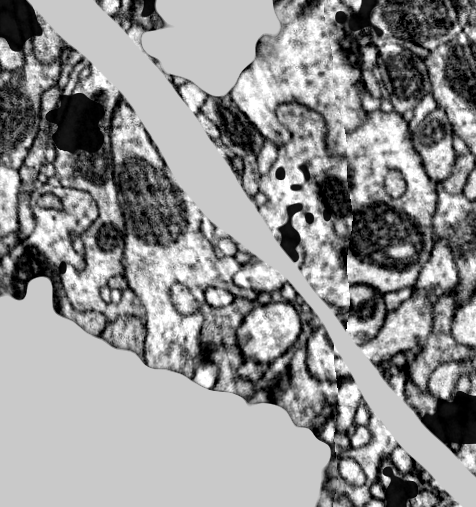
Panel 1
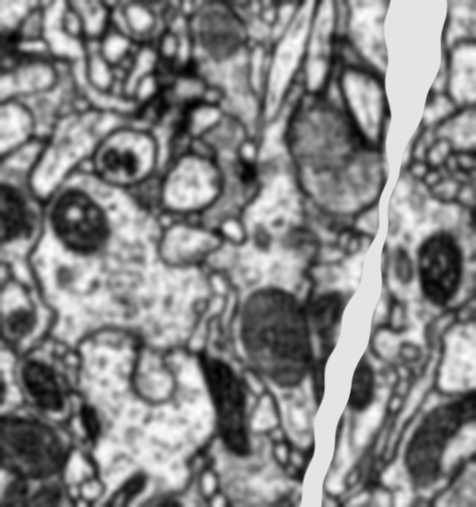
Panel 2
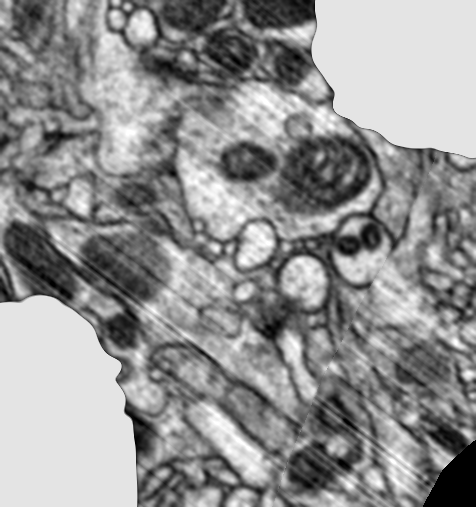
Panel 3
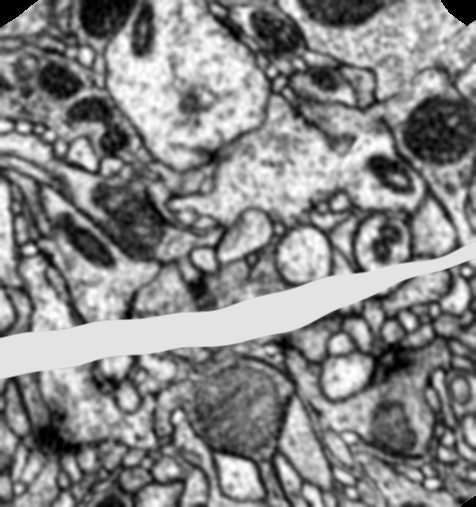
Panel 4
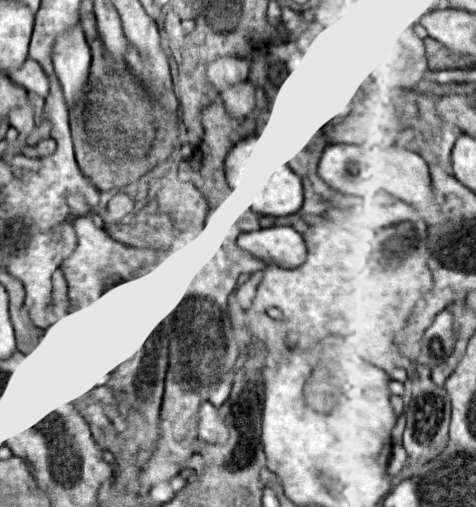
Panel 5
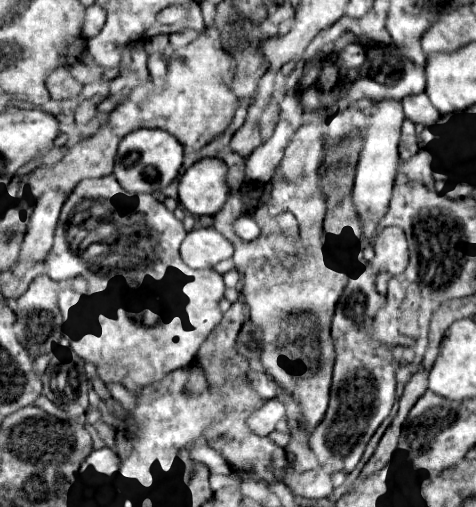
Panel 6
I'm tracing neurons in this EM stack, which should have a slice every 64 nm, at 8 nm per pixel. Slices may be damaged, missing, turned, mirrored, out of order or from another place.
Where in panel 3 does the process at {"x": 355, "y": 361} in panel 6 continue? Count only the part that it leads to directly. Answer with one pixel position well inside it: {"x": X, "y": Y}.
{"x": 46, "y": 285}

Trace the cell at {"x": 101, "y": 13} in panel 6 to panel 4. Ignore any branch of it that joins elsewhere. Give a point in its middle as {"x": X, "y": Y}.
{"x": 437, "y": 131}

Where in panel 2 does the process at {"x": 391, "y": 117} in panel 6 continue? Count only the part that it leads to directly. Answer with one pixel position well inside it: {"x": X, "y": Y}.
{"x": 365, "y": 93}

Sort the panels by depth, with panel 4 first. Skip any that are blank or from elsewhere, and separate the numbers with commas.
4, 5, 2, 1, 3, 6

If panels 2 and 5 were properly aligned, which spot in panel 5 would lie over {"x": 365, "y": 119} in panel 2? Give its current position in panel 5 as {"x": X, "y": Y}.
{"x": 76, "y": 96}

